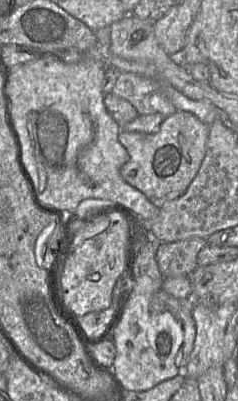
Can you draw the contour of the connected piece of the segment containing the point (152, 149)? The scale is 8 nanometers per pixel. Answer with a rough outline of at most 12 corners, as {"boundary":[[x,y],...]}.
{"boundary":[[178,110],[157,133],[121,129],[122,178],[161,208],[182,196],[209,125]]}

